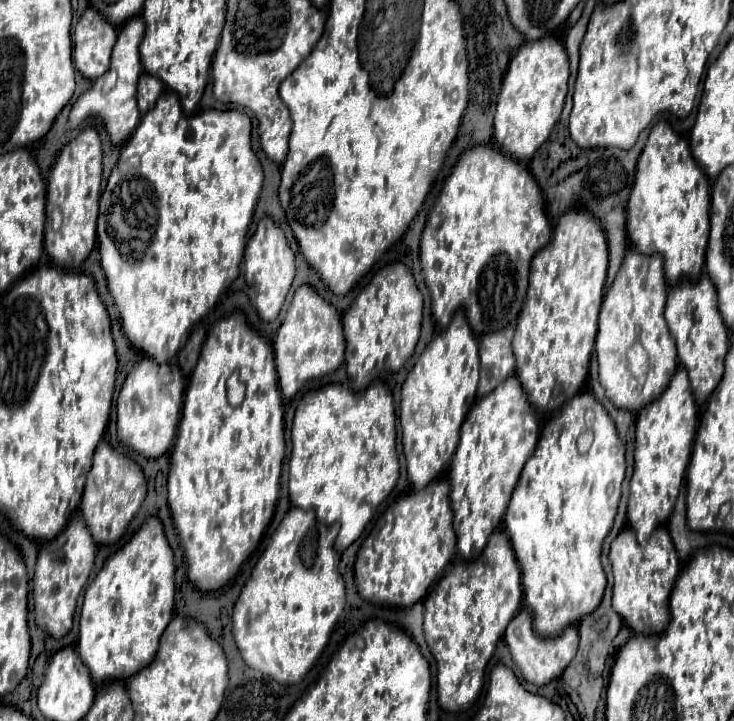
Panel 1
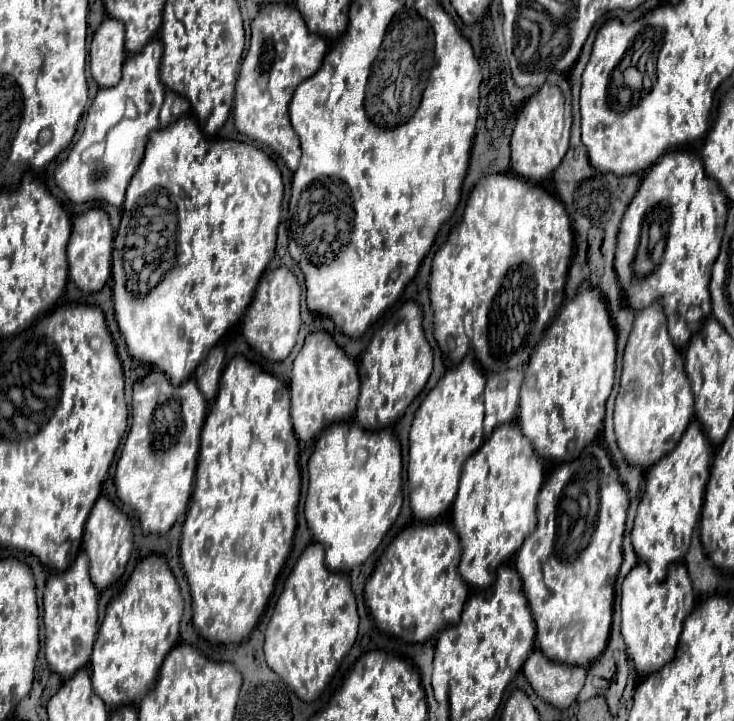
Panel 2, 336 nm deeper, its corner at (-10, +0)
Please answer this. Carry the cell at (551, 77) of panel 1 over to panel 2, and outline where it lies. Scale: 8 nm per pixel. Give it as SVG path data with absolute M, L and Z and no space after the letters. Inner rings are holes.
M550 74L544 86L524 102L524 106L518 112L516 126L514 126L512 140L510 140L512 168L518 176L532 180L532 182L542 182L562 162L568 150L570 126L572 126L570 102L572 102L570 82L564 74Z

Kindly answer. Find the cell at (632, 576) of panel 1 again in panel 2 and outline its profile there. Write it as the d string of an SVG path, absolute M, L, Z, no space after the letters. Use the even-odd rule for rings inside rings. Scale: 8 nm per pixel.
M638 562L622 584L622 636L636 670L646 676L674 658L684 618L694 608L694 590L684 564L674 564L662 582L650 582L648 566Z

